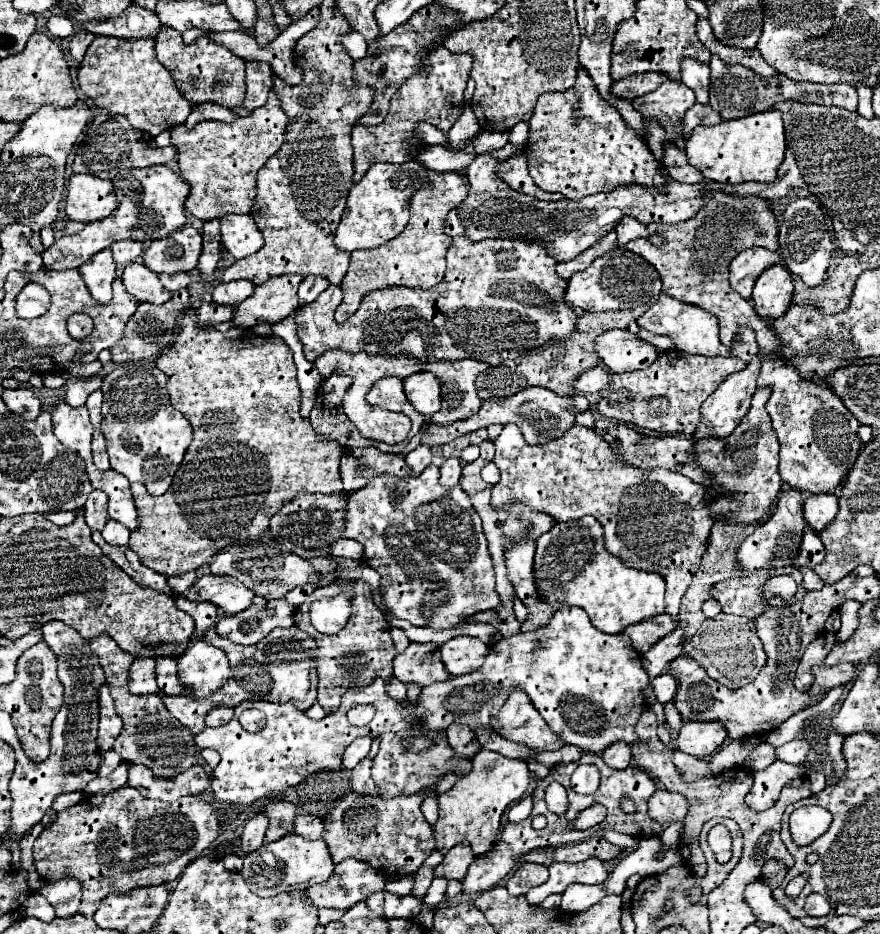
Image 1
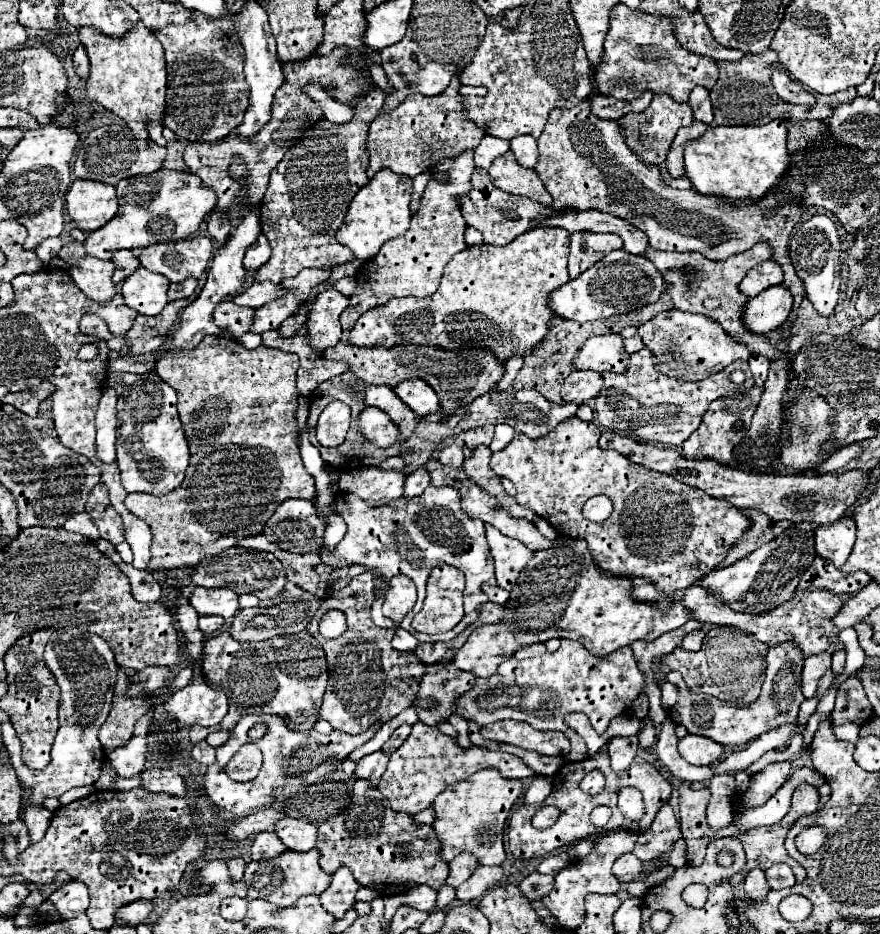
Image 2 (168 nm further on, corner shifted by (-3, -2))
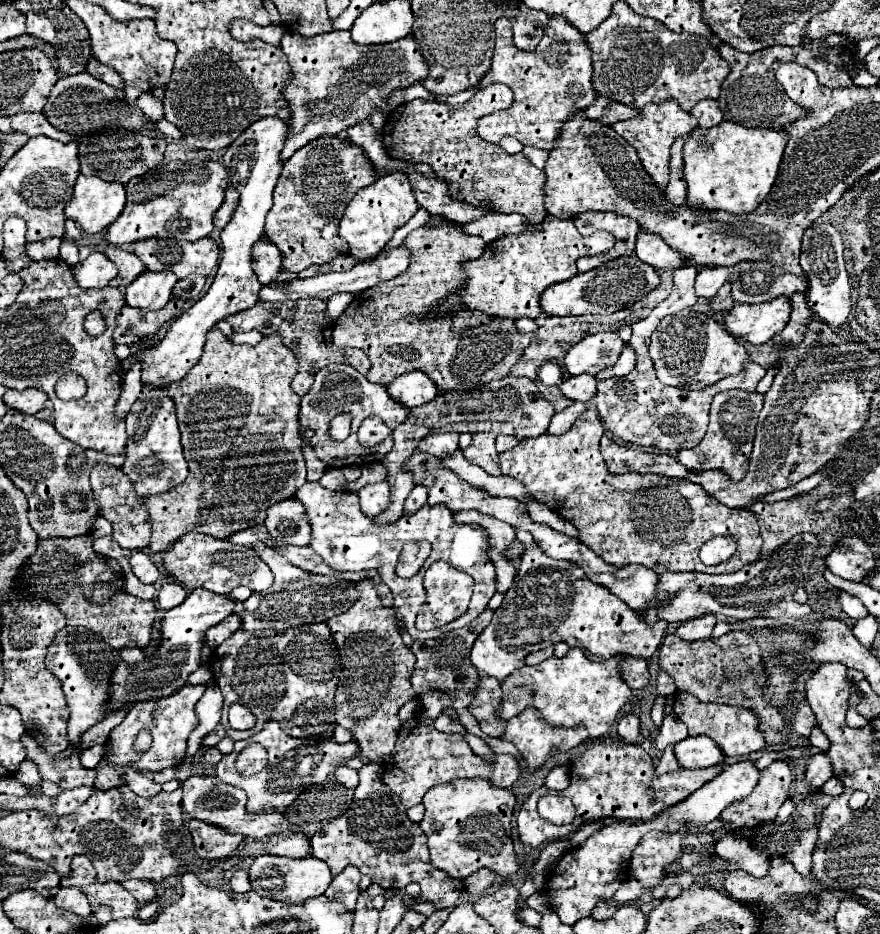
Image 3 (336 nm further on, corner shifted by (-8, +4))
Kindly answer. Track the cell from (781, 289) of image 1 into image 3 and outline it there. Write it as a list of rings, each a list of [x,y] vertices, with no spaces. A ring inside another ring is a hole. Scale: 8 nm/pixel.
[[[784,297],[760,305],[736,303],[724,315],[724,329],[736,339],[748,341],[752,345],[764,345],[786,327],[788,317],[790,301]]]

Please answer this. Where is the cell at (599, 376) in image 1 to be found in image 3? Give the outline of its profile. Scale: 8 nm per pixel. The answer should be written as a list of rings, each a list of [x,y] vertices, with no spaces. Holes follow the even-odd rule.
[[[588,375],[570,377],[560,385],[560,393],[572,401],[590,401],[596,395],[596,379]]]

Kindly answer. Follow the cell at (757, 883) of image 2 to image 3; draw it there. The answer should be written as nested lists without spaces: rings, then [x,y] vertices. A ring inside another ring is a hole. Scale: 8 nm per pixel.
[[[734,833],[724,835],[716,845],[716,855],[724,861],[736,865],[752,877],[764,877],[768,873],[768,857],[756,851],[746,839],[736,837]]]

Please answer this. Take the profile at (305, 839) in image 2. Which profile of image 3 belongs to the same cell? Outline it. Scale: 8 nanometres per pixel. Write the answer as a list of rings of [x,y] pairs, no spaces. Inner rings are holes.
[[[192,775],[184,785],[182,785],[182,809],[188,817],[206,821],[210,825],[222,827],[226,833],[238,833],[244,837],[254,837],[262,839],[270,833],[282,833],[282,831],[302,831],[300,827],[294,827],[288,823],[288,819],[280,813],[248,813],[246,811],[246,793],[232,785],[222,783],[216,775]]]

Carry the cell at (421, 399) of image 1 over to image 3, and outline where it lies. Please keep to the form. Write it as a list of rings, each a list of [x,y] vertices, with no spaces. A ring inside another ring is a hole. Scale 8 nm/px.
[[[410,371],[410,373],[396,377],[392,383],[386,385],[386,389],[394,401],[398,401],[400,405],[408,409],[424,405],[438,395],[436,385],[432,385],[428,375],[420,371]]]

